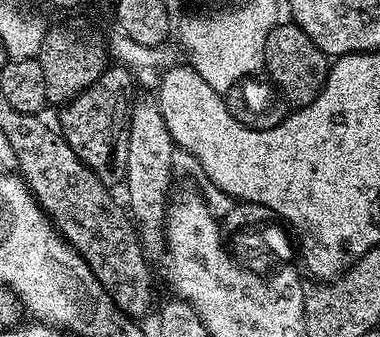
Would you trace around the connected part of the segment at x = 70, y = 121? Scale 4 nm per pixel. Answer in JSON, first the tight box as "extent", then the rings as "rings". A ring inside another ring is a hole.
{"extent":[58,66,133,179],"rings":[[[123,66],[105,68],[100,78],[86,91],[78,94],[73,101],[59,110],[58,132],[65,143],[82,159],[82,163],[101,179],[108,179],[112,173],[112,144],[116,141],[116,100],[132,85],[133,74]]]}

